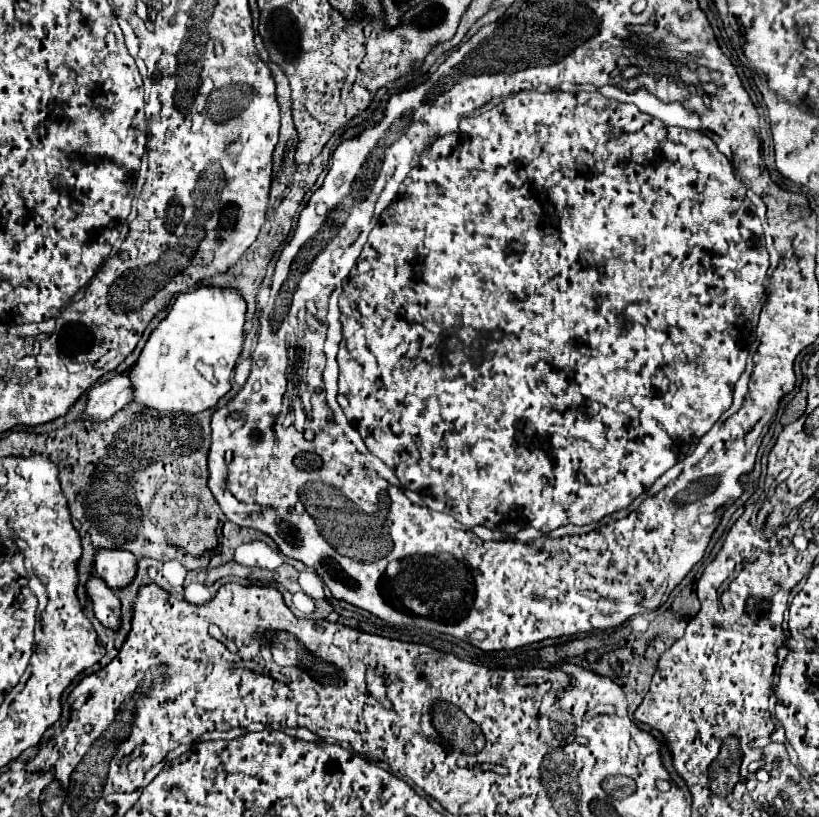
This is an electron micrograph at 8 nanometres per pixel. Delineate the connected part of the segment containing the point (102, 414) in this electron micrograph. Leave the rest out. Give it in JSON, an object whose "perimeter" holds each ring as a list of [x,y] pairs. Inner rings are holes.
{"perimeter":[[[116,374],[104,384],[96,384],[88,392],[88,406],[84,418],[108,420],[132,400],[132,384],[128,374]]]}

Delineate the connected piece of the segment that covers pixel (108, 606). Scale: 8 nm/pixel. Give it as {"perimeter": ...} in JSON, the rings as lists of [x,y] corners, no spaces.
{"perimeter":[[[90,576],[88,584],[86,584],[88,596],[94,604],[94,614],[96,618],[110,630],[118,630],[120,628],[120,600],[114,594],[114,590],[110,590],[102,578],[98,576]]]}

